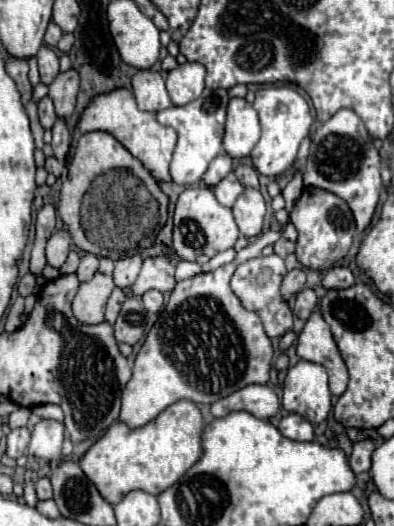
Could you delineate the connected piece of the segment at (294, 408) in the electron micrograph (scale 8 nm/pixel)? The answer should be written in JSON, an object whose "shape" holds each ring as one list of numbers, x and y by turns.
{"shape":[[300,360,296,366,290,366,284,380,282,406,312,424,326,420,332,410,326,368,308,360]]}

